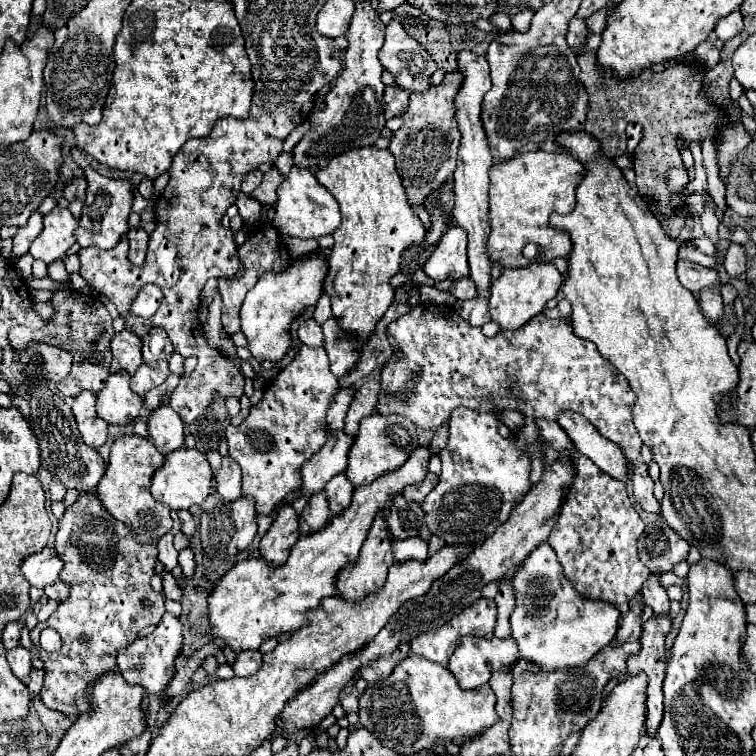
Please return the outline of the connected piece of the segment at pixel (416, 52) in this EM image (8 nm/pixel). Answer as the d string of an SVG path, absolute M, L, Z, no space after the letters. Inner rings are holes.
M395 19L385 27L385 45L379 51L379 61L395 77L395 85L409 93L425 93L431 87L429 85L431 75L439 69L433 57L427 53L427 49L419 45L413 37L409 37L401 27L401 23L397 23Z

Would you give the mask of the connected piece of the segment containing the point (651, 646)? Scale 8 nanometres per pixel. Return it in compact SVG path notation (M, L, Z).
M657 615L645 621L641 633L641 649L629 657L627 667L631 675L645 671L649 675L647 687L647 733L657 733L657 723L663 717L663 679L665 679L665 637L671 629L669 615Z

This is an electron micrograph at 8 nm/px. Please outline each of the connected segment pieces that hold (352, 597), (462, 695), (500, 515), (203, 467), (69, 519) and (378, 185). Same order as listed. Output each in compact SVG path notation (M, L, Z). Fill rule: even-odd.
M379 513L379 517L375 517L375 521L373 521L373 525L369 529L367 541L361 547L357 563L347 565L343 571L339 571L337 591L339 591L341 597L345 597L347 601L359 601L367 593L381 589L381 585L385 583L385 577L387 577L387 569L395 563L393 561L393 551L391 551L391 541L393 541L393 537L387 533L387 523L385 523L383 515Z
M419 655L403 659L385 681L369 685L359 705L361 727L375 731L383 745L399 749L401 753L417 753L445 741L475 737L499 721L495 693L489 685L465 691L447 667Z
M463 407L451 413L449 443L439 451L443 471L439 483L421 505L429 531L443 537L445 543L457 545L485 541L507 521L513 507L531 489L531 461L527 453L517 449L513 439L501 437L497 433L497 423L495 413L481 413Z
M181 447L175 453L169 453L165 457L165 463L161 469L155 471L155 477L151 481L151 495L169 505L171 509L189 509L193 505L201 505L207 495L211 493L211 479L213 479L213 469L203 453L197 449L187 449Z
M95 491L81 493L79 499L65 509L59 519L55 551L65 561L59 579L69 583L71 593L45 623L39 623L31 631L31 641L45 663L45 685L39 697L53 711L81 715L91 707L87 687L103 673L117 669L117 651L131 645L141 629L161 621L165 595L155 593L149 585L157 561L155 541L141 543L125 523L107 513ZM143 597L153 601L151 609L141 605ZM45 627L53 627L63 639L63 647L55 653L39 649L39 633ZM83 635L87 635L87 643L81 643Z
M369 147L369 149L351 149L351 151L347 151L347 153L343 153L343 155L339 155L339 157L333 157L331 159L331 163L327 165L327 169L323 169L323 171L319 171L317 173L317 181L323 185L323 187L327 187L327 191L337 199L337 203L339 203L339 209L341 209L341 225L333 231L333 239L335 239L335 243L333 243L333 247L331 247L331 253L329 253L329 271L327 271L327 277L325 277L325 293L331 297L331 309L333 309L333 315L335 315L335 319L337 319L337 323L339 323L339 327L343 329L343 331L349 331L349 333L353 333L361 343L367 343L369 339L371 339L371 335L373 335L373 331L375 331L375 325L379 323L379 319L385 315L385 311L389 309L389 305L393 303L393 297L395 297L395 289L391 287L391 277L395 275L395 273L399 273L401 271L401 259L403 259L403 255L411 249L411 247L417 247L417 245L421 245L423 241L425 241L425 227L423 227L423 223L421 223L421 219L413 213L413 209L409 207L409 203L407 203L407 197L405 197L405 189L403 189L403 185L401 185L401 179L399 179L399 175L397 175L397 171L395 171L395 161L393 161L393 157L391 157L391 151L389 149L375 149L375 147Z

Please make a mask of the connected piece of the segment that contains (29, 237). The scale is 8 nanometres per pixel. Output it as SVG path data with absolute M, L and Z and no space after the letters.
M35 211L35 213L31 213L31 217L29 217L29 223L25 225L25 227L21 227L19 231L17 231L17 235L13 237L13 257L21 257L21 255L25 255L27 253L27 249L29 249L29 245L31 245L31 241L39 235L43 231L43 215L39 213L39 211Z

